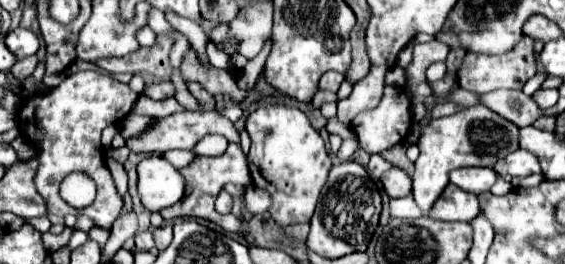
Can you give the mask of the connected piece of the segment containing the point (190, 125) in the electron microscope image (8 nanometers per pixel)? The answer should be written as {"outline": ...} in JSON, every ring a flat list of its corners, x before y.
{"outline":[[179,111,179,113,173,113,169,117,155,119,141,135,131,137,127,141,127,145,135,153,141,153,141,151,145,151,145,153,165,153,169,149,187,149,187,151,191,151,199,139,203,139,205,135,215,135,215,133,227,137,231,143,239,143,239,133,235,131,235,127,229,119,225,119,217,113,211,113,211,111,207,111,207,113]]}

